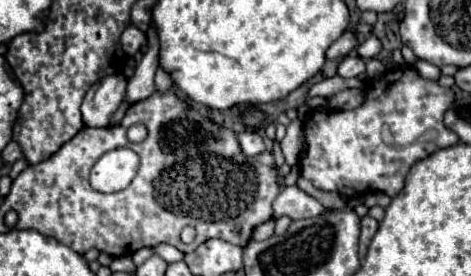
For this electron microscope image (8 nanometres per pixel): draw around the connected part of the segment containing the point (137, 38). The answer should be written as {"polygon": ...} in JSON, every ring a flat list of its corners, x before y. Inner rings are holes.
{"polygon":[[134,25,126,27,124,33,122,33,122,37,120,37,120,45,122,45,122,49,124,49,126,55,134,55,136,51,140,51,140,47,144,43,146,43,146,35,140,29,136,29]]}

